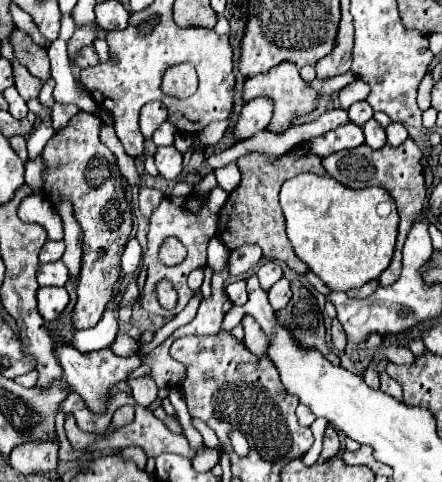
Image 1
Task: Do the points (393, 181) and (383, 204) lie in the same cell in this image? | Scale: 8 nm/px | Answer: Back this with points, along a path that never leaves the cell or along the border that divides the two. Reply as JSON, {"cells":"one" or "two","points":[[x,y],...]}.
{"cells":"two","points":[[327,175],[348,188],[364,189],[374,186],[385,188],[394,199],[401,223],[398,226],[398,235],[390,265],[380,274],[379,279]]}

